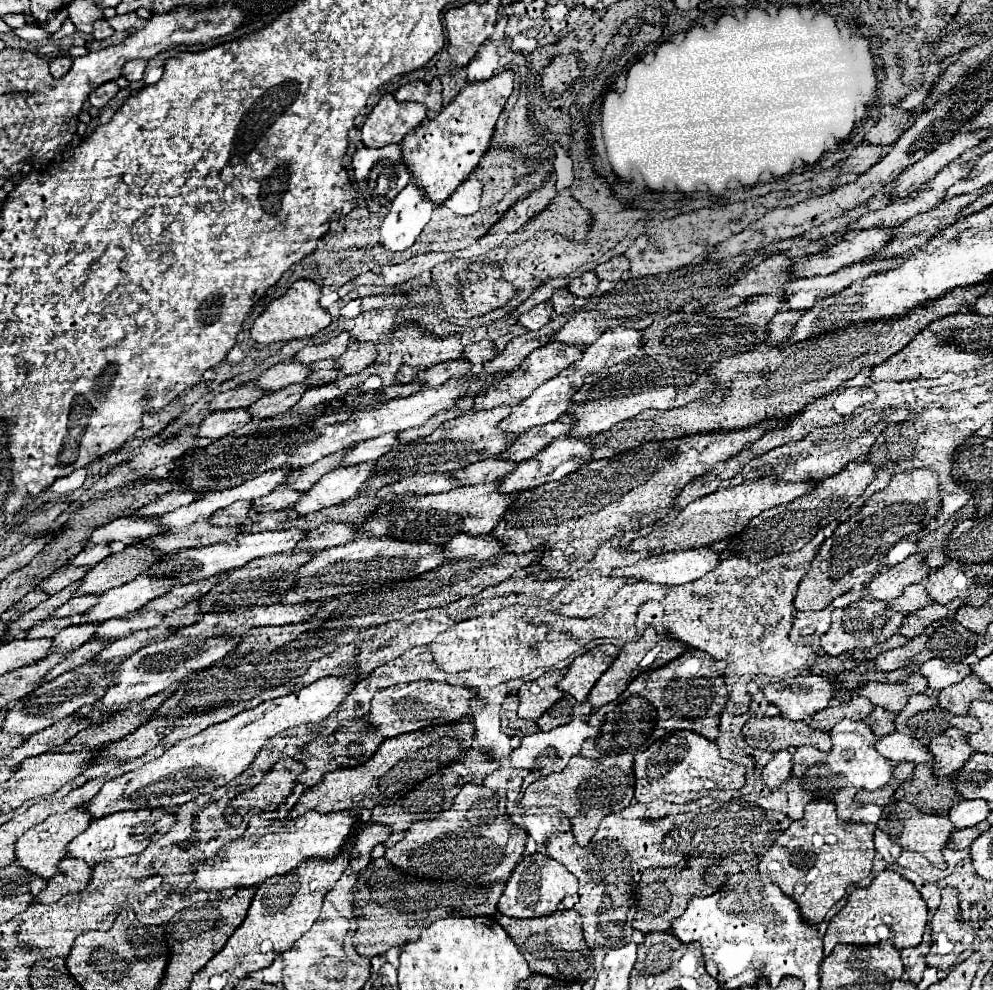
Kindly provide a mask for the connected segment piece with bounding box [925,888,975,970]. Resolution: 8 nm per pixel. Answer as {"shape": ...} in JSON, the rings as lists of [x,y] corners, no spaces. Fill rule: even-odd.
{"shape":[[[943,888],[941,906],[935,910],[929,926],[931,950],[925,956],[925,962],[937,970],[949,970],[959,954],[975,940],[973,928],[969,928],[961,918],[955,888]]]}

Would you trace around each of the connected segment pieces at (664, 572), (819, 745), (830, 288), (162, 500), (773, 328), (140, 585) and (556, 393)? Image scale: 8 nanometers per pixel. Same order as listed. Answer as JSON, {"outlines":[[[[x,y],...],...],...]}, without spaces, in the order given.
{"outlines":[[[[693,548],[685,552],[665,552],[643,558],[635,562],[635,566],[621,568],[619,572],[615,572],[615,576],[677,586],[693,582],[699,576],[705,576],[717,564],[719,564],[717,552],[713,552],[711,548]]],[[[783,716],[775,718],[749,718],[743,728],[743,740],[751,748],[761,748],[761,750],[785,750],[791,746],[801,746],[809,744],[817,750],[829,750],[831,740],[827,732],[815,730],[805,722],[793,722]]],[[[899,258],[853,264],[853,266],[847,266],[835,274],[829,274],[829,276],[793,278],[785,288],[785,292],[787,292],[785,310],[807,310],[817,300],[823,300],[825,296],[841,292],[843,288],[851,286],[853,282],[863,280],[875,272],[885,272],[889,268],[895,268],[895,264],[899,264]]],[[[185,490],[185,492],[167,492],[163,496],[157,496],[147,508],[137,510],[135,516],[159,516],[165,512],[171,512],[179,506],[185,506],[189,502],[193,502],[195,498],[199,498],[193,490]]],[[[779,312],[771,318],[769,328],[767,328],[767,340],[765,344],[777,346],[779,342],[783,342],[783,338],[787,338],[793,330],[793,324],[801,318],[803,312]]],[[[137,576],[135,580],[131,580],[119,588],[111,588],[107,592],[99,594],[99,602],[95,604],[95,608],[89,608],[87,612],[81,614],[79,624],[121,618],[129,612],[135,612],[149,600],[167,594],[169,588],[171,588],[169,580],[157,580],[153,576]]],[[[561,372],[559,376],[541,384],[527,400],[513,406],[511,416],[499,422],[499,430],[511,434],[521,434],[533,426],[557,420],[569,410],[571,396],[585,384],[581,372]]]]}

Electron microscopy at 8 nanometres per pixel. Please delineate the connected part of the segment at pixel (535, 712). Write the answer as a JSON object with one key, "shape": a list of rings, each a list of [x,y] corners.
{"shape":[[[547,672],[537,680],[525,682],[517,696],[519,696],[519,718],[523,720],[537,720],[549,706],[553,706],[563,692],[557,690],[557,682],[563,678],[561,672]]]}

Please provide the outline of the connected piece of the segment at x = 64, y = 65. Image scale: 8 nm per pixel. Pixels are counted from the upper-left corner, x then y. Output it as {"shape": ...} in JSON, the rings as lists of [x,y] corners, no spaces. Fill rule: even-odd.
{"shape":[[[53,56],[49,58],[49,70],[51,70],[51,76],[55,78],[61,78],[63,74],[67,74],[67,70],[71,68],[73,60],[67,58],[67,56]]]}

